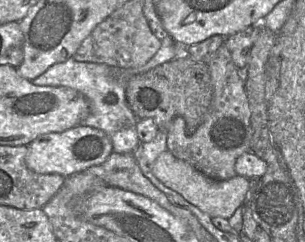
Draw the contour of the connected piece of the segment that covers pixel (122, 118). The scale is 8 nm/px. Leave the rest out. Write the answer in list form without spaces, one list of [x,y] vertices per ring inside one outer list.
[[[168,35],[162,40],[161,48],[152,59],[138,68],[119,69],[123,72],[121,76],[116,76],[109,65],[80,62],[71,57],[64,62],[52,65],[32,82],[38,86],[69,87],[83,94],[89,101],[90,112],[81,124],[104,131],[111,138],[114,153],[134,153],[141,143],[137,133],[139,119],[127,103],[126,82],[133,76],[145,73],[158,65],[177,58],[180,54],[183,54],[183,48],[186,47],[178,45]]]

